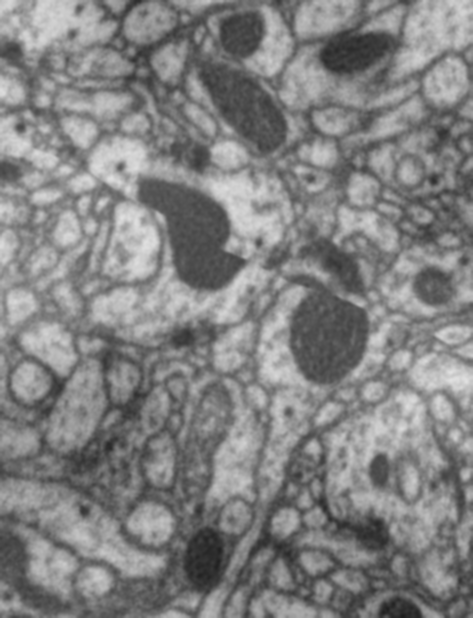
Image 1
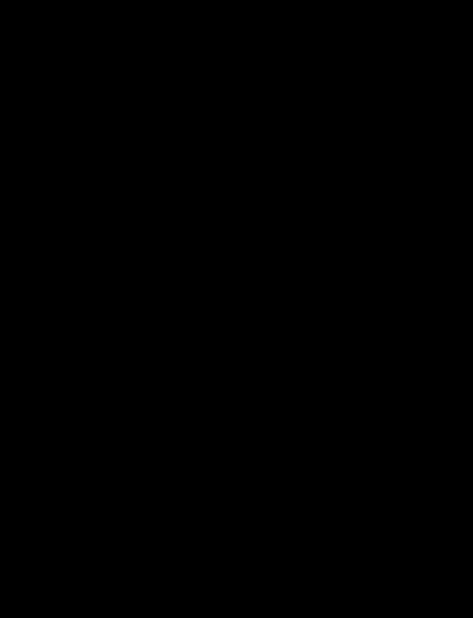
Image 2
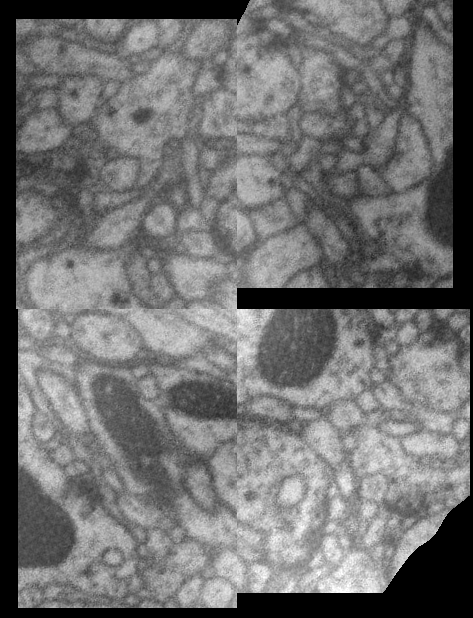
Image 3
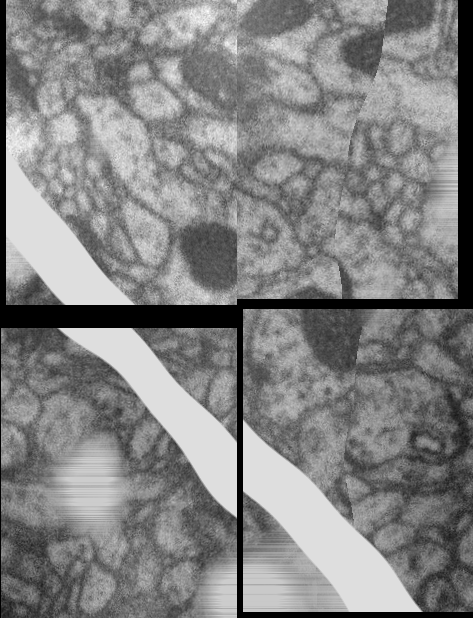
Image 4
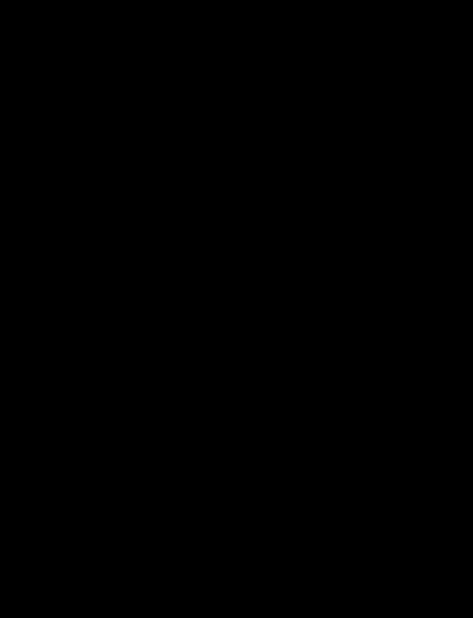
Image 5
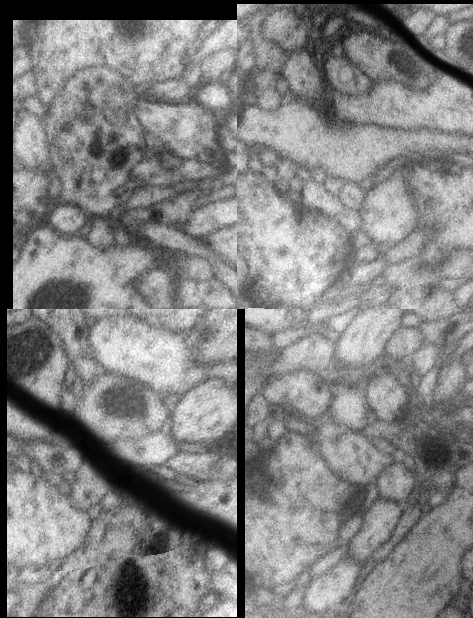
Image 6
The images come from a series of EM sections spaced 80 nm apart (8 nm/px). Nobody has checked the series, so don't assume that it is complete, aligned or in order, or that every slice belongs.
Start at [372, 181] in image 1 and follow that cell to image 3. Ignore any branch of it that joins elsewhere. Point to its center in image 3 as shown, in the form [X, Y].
[217, 594]

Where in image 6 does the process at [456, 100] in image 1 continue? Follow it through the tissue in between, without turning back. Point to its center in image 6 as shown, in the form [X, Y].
[204, 416]

